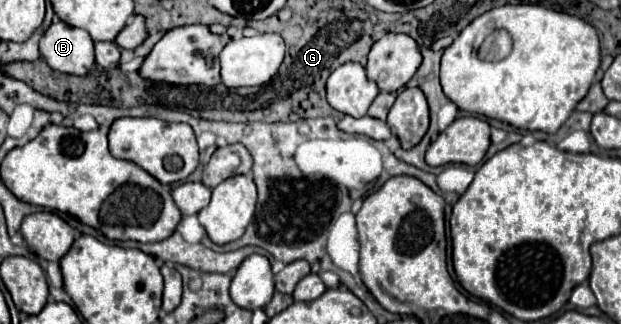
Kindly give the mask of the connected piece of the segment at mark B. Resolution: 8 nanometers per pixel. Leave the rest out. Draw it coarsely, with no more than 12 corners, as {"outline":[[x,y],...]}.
{"outline":[[54,21],[40,55],[54,71],[86,75],[94,65],[88,31]]}

